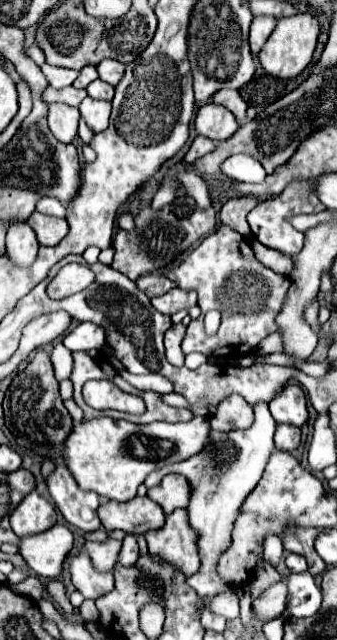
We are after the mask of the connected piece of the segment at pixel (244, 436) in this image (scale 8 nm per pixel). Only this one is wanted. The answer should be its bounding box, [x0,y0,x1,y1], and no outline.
[144,403,275,597]

